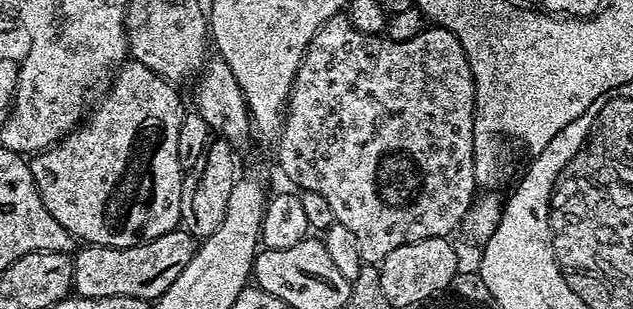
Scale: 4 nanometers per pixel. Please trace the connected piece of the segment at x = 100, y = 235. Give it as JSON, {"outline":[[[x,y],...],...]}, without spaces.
{"outline":[[[131,59],[120,66],[107,89],[108,94],[97,103],[92,114],[89,112],[55,145],[35,154],[30,164],[46,211],[50,211],[77,242],[125,249],[158,239],[158,235],[166,235],[180,225],[185,170],[178,159],[178,131],[186,109],[180,106],[177,86]]]}

